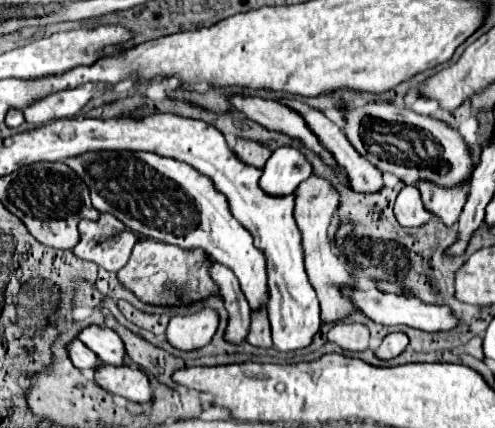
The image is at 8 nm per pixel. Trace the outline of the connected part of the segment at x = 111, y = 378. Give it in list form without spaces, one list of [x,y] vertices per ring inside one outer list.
[[[100,366],[96,370],[96,382],[104,390],[132,402],[144,404],[152,398],[148,376],[142,370],[132,370],[128,366]]]

